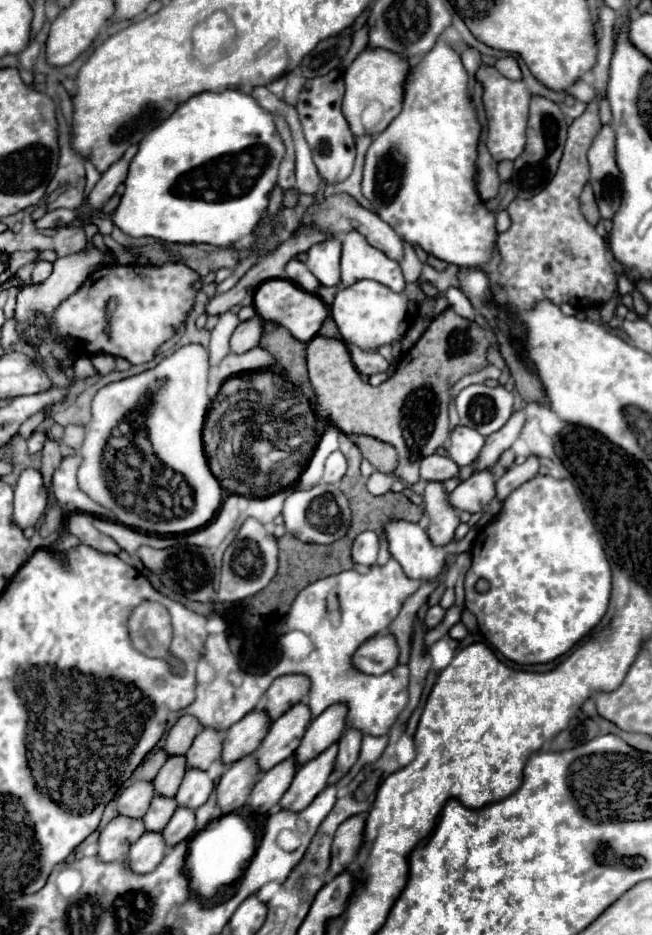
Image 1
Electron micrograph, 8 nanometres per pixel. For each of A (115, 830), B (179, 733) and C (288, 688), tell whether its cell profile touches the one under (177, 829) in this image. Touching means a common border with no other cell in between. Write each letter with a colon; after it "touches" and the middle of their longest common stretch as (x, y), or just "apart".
A: apart
B: apart
C: apart

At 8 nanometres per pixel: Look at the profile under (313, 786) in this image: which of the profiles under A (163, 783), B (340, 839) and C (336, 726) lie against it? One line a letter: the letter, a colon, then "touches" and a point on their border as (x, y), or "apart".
A: apart
B: apart
C: touches (318, 755)

